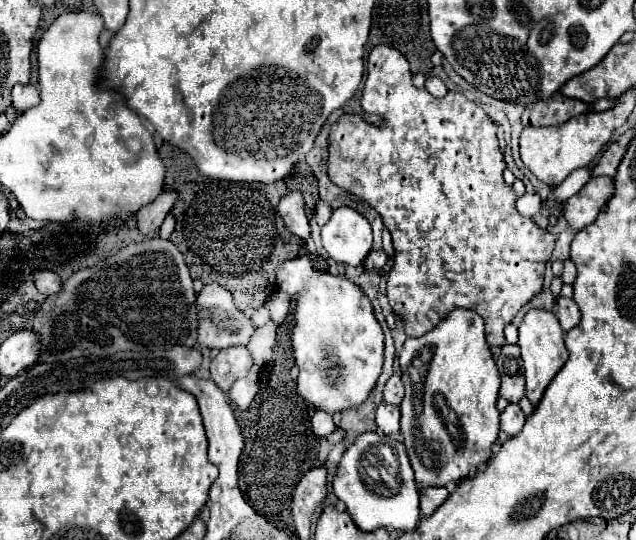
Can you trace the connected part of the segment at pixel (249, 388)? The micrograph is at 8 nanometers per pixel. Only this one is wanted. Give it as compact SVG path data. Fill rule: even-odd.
M239 379L235 381L235 385L229 391L229 397L235 405L239 405L241 409L249 409L249 405L253 403L255 395L259 393L259 383L251 381L251 379Z

